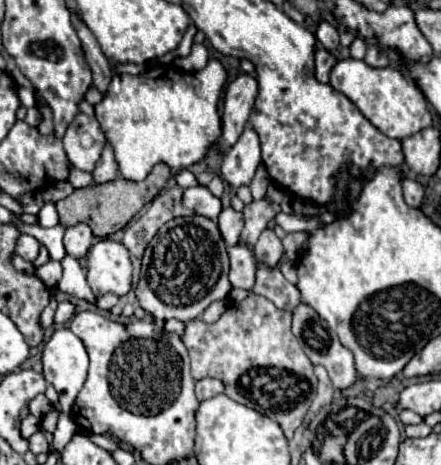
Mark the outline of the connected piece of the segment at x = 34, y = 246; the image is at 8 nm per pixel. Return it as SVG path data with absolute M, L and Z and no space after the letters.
M22 234L16 242L16 254L22 256L24 260L32 262L36 256L38 256L38 250L40 250L40 244L36 238L28 236L28 234Z

